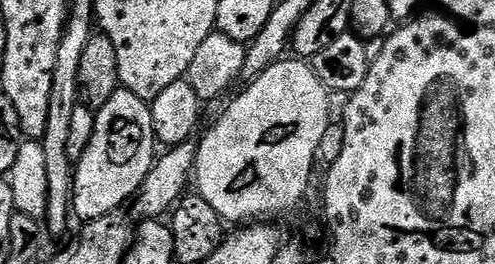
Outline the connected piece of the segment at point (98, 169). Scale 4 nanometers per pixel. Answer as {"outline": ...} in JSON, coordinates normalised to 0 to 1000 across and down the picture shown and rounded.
{"outline":[[[242,326],[216,383],[194,420],[192,489],[184,508],[184,534],[168,591],[152,621],[147,674],[145,807],[164,826],[162,837],[188,837],[212,818],[216,803],[259,765],[275,735],[297,652],[317,591],[317,534],[311,515],[311,458],[305,455],[303,398],[295,375],[273,364],[261,337]]]}

